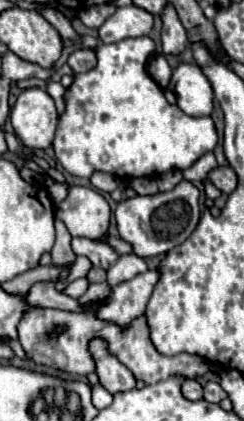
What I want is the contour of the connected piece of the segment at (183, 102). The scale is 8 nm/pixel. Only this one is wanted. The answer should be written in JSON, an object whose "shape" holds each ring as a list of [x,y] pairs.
{"shape":[[[181,62],[169,82],[177,106],[189,116],[209,116],[213,110],[213,88],[197,64]]]}

